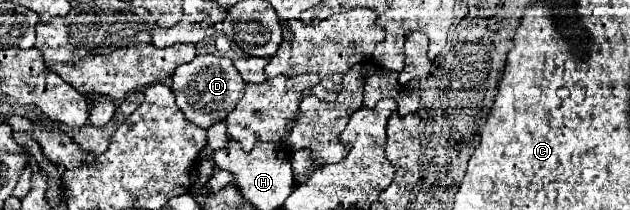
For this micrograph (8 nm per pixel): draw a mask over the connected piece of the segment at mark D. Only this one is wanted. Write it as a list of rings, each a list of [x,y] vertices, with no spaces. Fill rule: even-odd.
[[[198,54],[192,62],[178,66],[178,70],[172,76],[172,90],[176,94],[176,104],[182,110],[184,118],[198,126],[208,130],[208,126],[216,122],[224,122],[226,116],[234,110],[238,100],[244,94],[246,82],[234,68],[232,60],[226,56],[214,56],[214,54]]]

